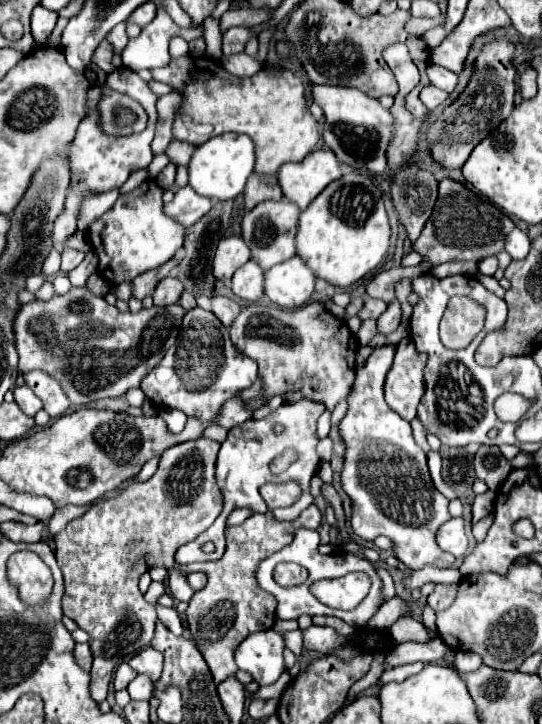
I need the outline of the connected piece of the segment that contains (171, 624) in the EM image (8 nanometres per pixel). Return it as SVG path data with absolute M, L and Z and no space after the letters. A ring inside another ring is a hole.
M154 603L156 607L156 613L158 617L164 621L164 625L174 633L174 635L182 635L184 629L182 629L182 623L180 623L180 617L178 617L178 611L176 609L168 609L168 607L162 607L160 603Z

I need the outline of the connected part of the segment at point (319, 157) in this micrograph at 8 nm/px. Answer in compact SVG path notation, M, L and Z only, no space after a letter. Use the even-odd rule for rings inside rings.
M316 149L300 163L286 163L278 171L278 181L286 199L306 209L328 183L342 177L342 167L330 149Z

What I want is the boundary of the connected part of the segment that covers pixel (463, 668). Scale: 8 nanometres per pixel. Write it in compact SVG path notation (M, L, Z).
M458 651L458 653L456 653L454 667L456 667L456 671L460 671L460 673L478 671L482 665L484 665L484 663L482 663L482 657L476 655L476 653L470 653L470 651Z

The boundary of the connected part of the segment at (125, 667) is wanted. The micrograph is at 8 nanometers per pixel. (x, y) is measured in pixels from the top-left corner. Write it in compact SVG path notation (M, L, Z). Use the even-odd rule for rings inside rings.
M122 663L118 669L116 669L116 673L114 673L114 687L118 689L126 689L128 687L128 683L132 681L136 677L136 673L132 671L132 667L128 665L128 663Z

